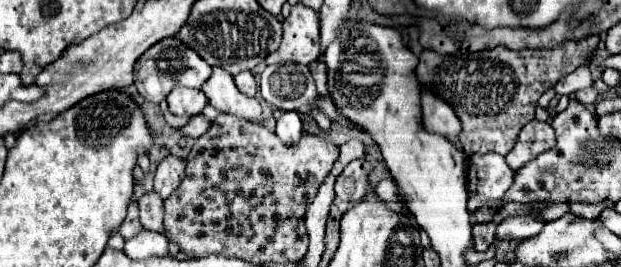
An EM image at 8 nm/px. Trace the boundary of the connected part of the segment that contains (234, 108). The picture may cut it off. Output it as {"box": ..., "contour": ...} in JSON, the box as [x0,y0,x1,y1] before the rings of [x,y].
{"box":[201,67,261,119],"contour":[[[213,67],[211,77],[205,81],[201,91],[207,95],[209,105],[223,113],[231,113],[243,119],[257,119],[261,117],[261,105],[255,97],[247,97],[239,93],[233,75],[227,69],[217,69]]]}

